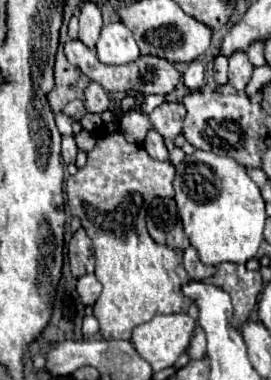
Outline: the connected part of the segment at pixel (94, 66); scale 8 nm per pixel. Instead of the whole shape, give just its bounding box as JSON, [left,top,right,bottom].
[64,39,180,95]

